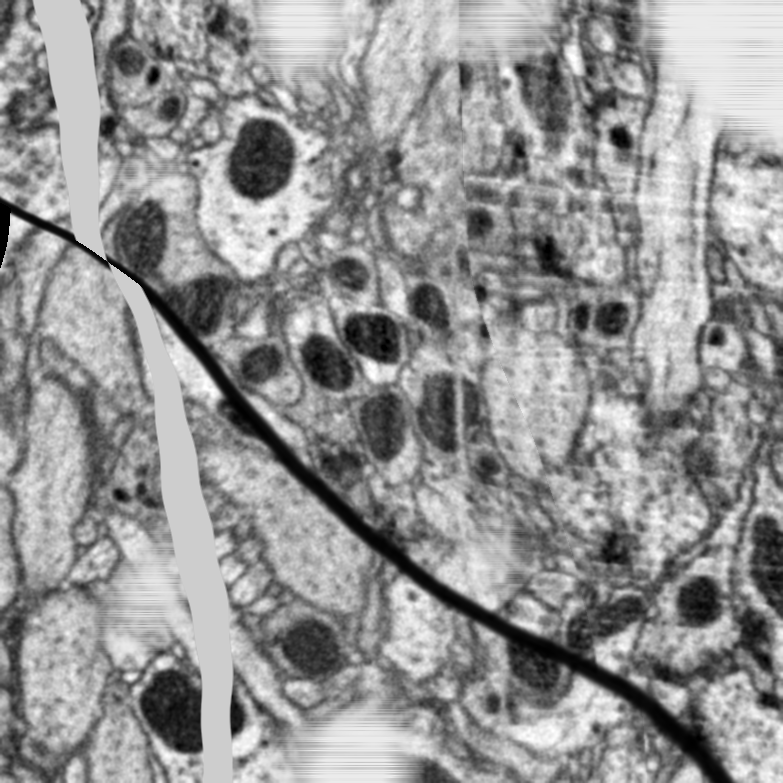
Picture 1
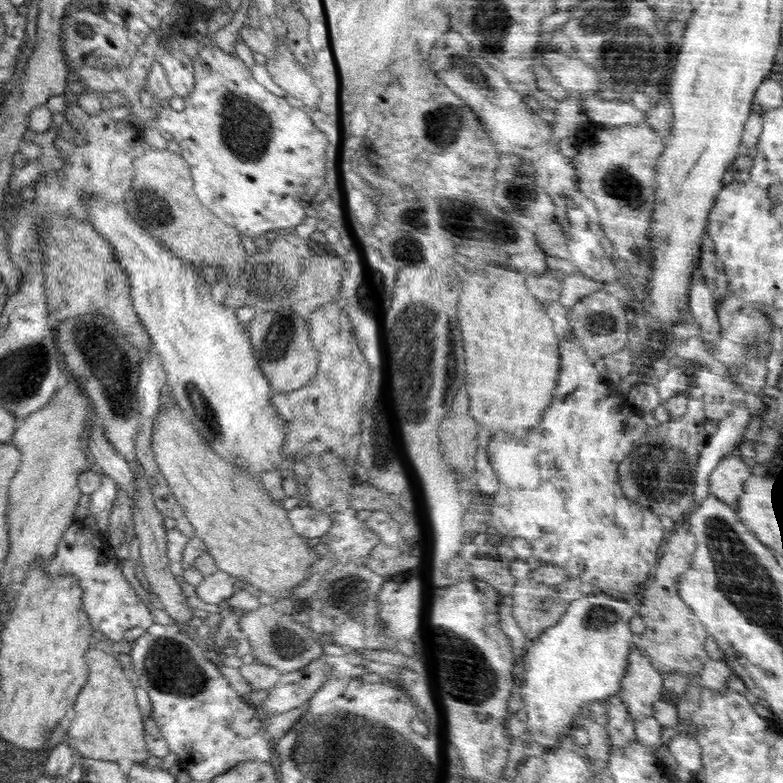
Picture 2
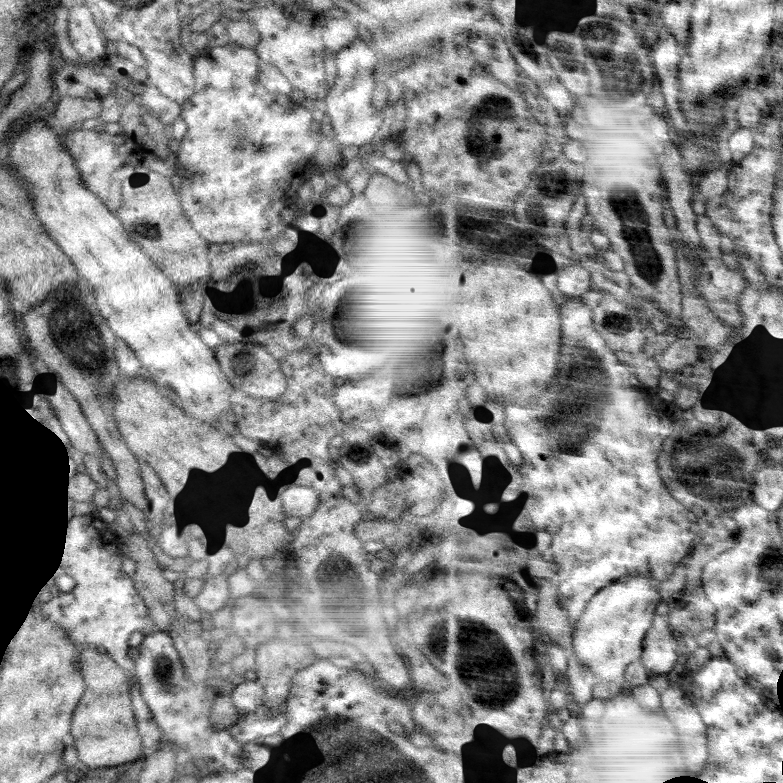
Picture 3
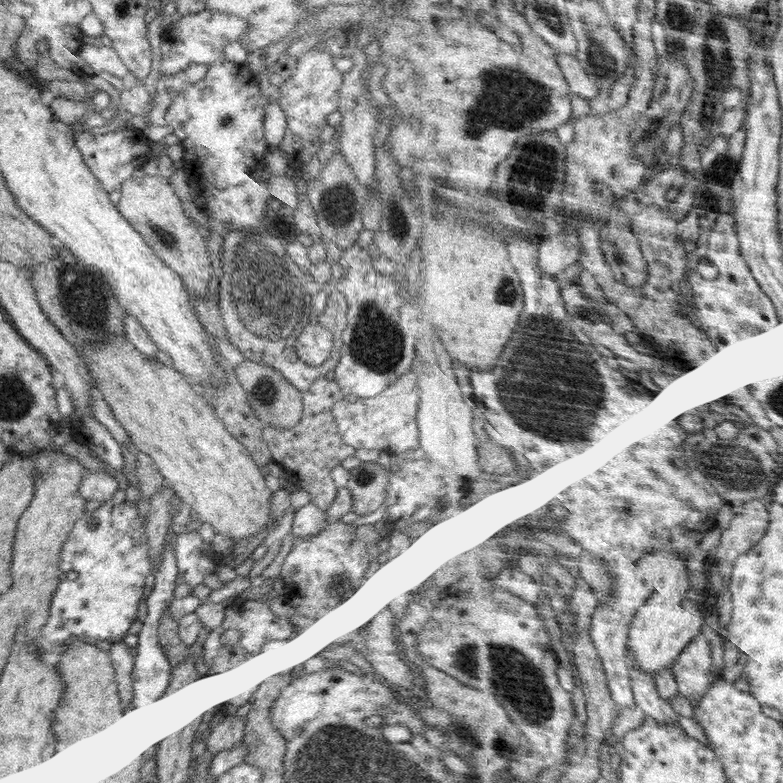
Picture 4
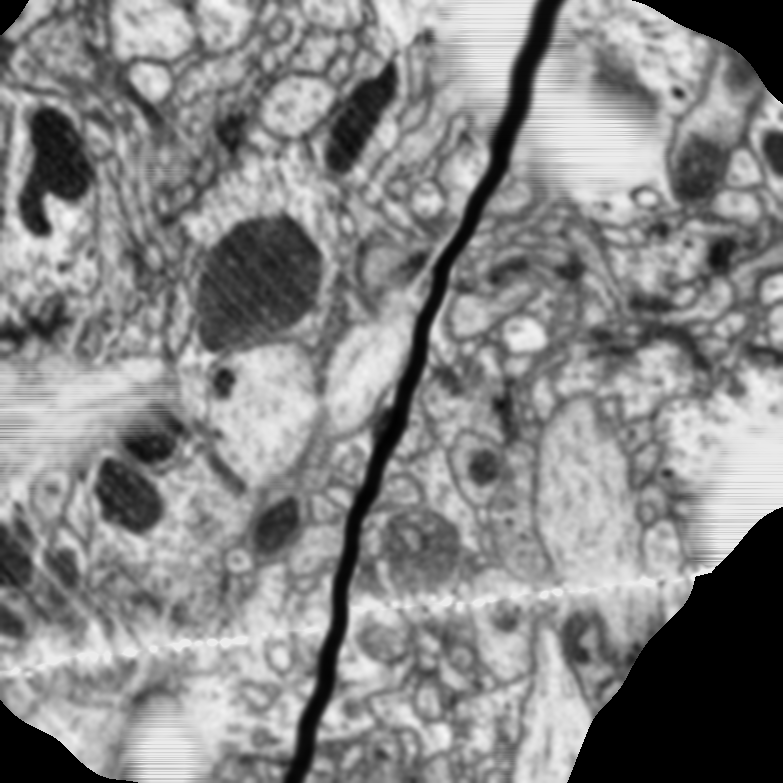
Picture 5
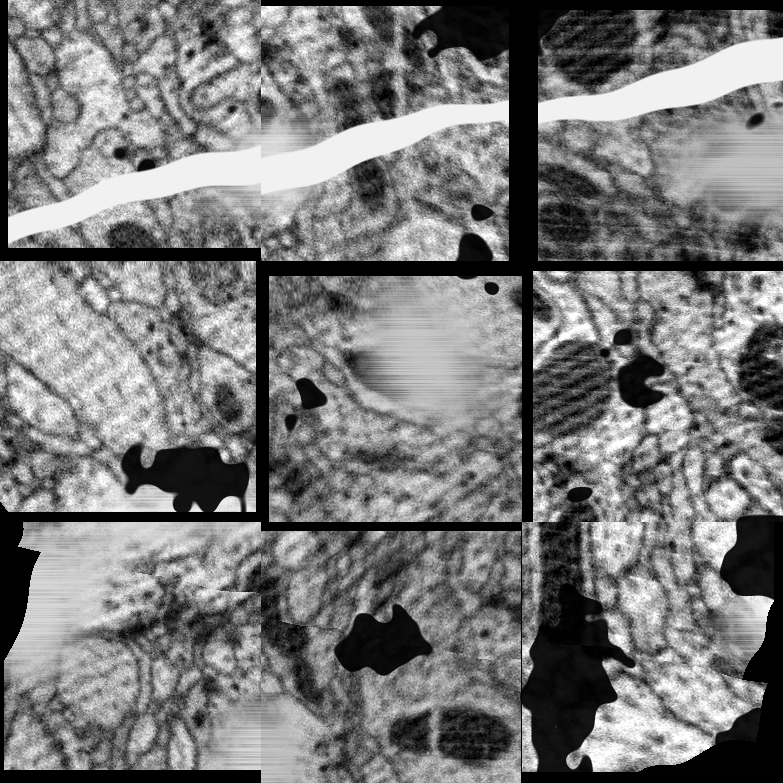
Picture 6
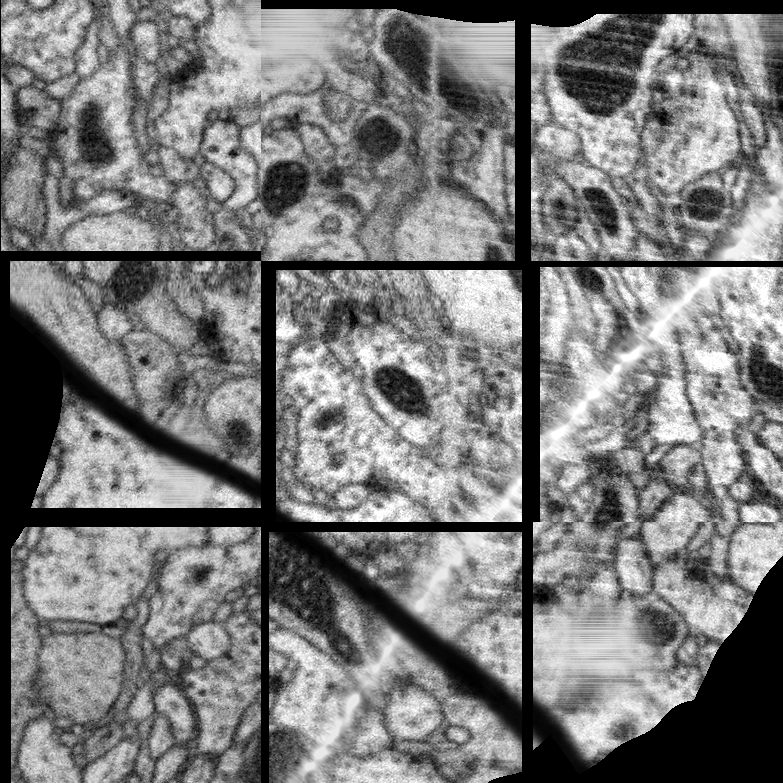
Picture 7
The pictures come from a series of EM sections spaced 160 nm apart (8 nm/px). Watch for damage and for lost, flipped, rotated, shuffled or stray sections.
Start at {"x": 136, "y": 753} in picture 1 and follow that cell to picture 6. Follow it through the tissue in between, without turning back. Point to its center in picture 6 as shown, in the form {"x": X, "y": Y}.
{"x": 99, "y": 675}

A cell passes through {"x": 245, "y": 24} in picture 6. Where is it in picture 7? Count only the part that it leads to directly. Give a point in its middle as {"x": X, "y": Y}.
{"x": 234, "y": 71}

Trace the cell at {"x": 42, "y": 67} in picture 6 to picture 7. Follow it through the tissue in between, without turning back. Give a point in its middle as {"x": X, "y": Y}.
{"x": 36, "y": 108}

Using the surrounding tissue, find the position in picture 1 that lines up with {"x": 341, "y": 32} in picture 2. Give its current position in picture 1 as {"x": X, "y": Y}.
{"x": 383, "y": 29}

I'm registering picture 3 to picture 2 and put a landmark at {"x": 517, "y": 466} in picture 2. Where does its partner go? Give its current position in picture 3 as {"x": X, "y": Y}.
{"x": 544, "y": 451}

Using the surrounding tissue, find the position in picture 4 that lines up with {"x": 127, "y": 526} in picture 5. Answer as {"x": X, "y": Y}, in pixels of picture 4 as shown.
{"x": 511, "y": 76}

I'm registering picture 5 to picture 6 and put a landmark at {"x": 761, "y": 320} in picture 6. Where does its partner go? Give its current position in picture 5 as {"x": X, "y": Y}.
{"x": 47, "y": 249}

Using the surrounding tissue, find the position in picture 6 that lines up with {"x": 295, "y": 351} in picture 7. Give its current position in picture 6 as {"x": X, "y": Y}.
{"x": 280, "y": 342}

